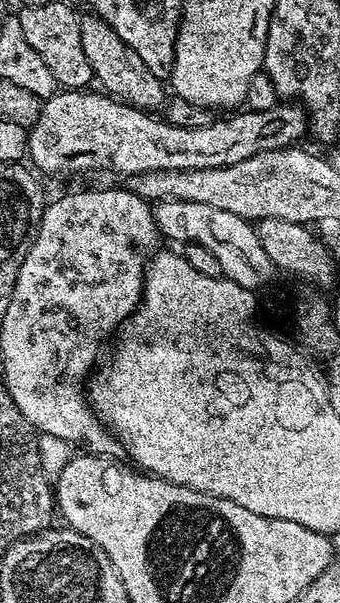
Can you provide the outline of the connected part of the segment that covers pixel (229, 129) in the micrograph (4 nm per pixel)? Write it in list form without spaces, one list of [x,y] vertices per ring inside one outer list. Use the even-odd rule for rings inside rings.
[[[62,89],[60,92],[53,95],[52,98],[44,99],[41,111],[39,112],[39,120],[35,125],[28,127],[29,131],[29,153],[27,155],[28,161],[42,175],[45,174],[85,174],[88,170],[110,170],[113,174],[125,174],[124,176],[140,176],[143,174],[159,174],[162,170],[202,170],[203,168],[223,168],[231,164],[239,164],[239,160],[247,160],[251,156],[255,156],[264,150],[283,150],[286,148],[293,148],[298,145],[297,142],[301,137],[306,137],[307,134],[307,115],[300,105],[297,104],[278,104],[275,108],[271,108],[267,112],[255,112],[251,109],[246,109],[245,114],[237,114],[241,112],[233,112],[222,120],[214,121],[211,126],[200,126],[199,128],[179,128],[175,124],[166,122],[164,117],[154,116],[152,113],[138,110],[135,106],[126,106],[124,102],[104,93],[96,92],[97,94],[85,94],[84,89],[66,90]]]

